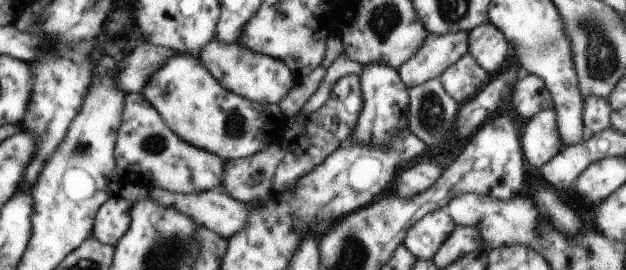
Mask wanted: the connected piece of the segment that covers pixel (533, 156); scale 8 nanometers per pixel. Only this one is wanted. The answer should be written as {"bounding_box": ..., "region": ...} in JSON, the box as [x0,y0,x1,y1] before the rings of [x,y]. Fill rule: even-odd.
{"bounding_box":[522,109,565,168],"region":[[[554,109],[539,112],[522,132],[522,152],[526,154],[526,162],[534,168],[550,163],[565,148],[561,130]]]}

